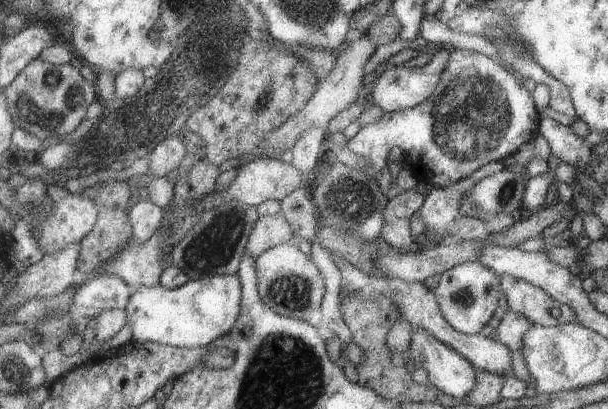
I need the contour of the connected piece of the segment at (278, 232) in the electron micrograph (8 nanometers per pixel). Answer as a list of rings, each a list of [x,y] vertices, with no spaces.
[[[281,212],[273,215],[261,215],[248,237],[243,254],[254,260],[268,248],[293,240],[292,235],[293,230],[290,228],[290,224],[284,220]]]

